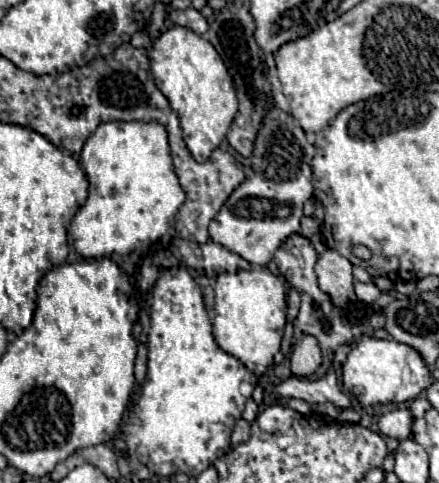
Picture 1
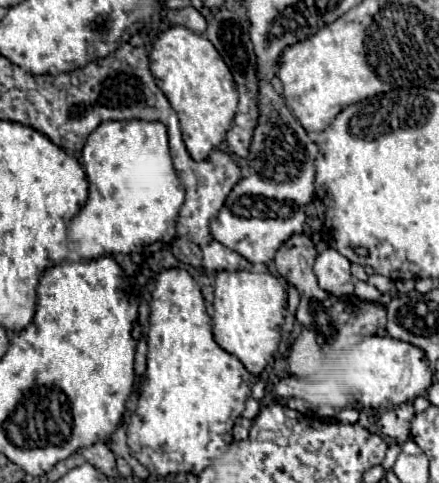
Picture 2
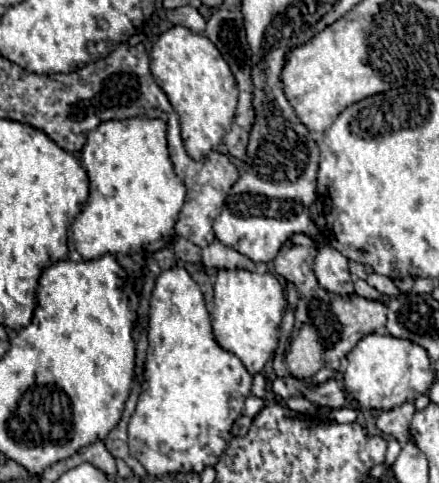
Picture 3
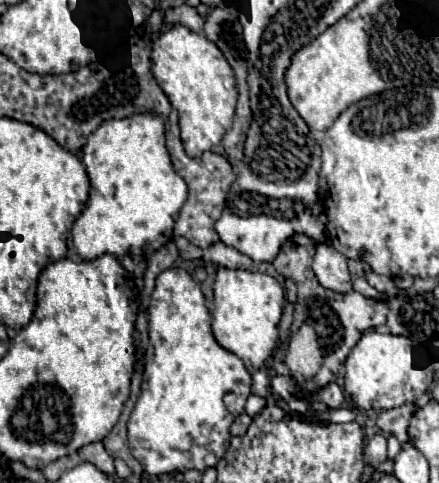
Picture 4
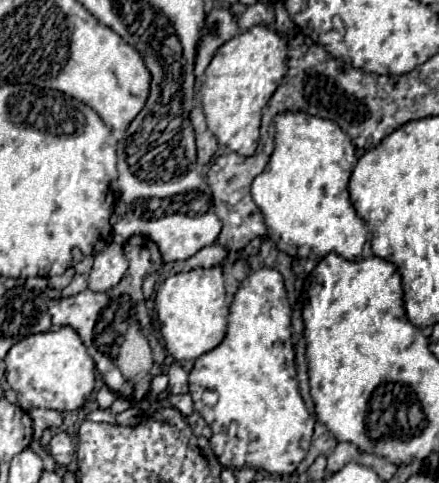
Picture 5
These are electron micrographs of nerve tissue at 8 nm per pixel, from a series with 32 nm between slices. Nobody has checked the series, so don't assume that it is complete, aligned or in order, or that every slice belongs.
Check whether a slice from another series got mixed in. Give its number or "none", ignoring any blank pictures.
none

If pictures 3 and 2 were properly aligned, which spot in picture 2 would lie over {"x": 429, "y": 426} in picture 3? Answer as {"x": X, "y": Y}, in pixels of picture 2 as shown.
{"x": 429, "y": 426}

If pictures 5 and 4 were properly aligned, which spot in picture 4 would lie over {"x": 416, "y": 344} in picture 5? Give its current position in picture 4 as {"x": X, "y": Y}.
{"x": 22, "y": 344}

